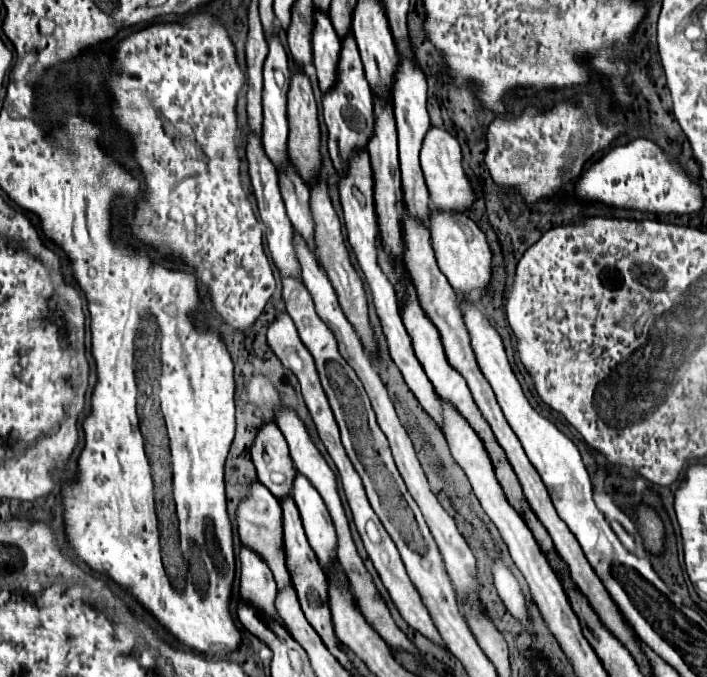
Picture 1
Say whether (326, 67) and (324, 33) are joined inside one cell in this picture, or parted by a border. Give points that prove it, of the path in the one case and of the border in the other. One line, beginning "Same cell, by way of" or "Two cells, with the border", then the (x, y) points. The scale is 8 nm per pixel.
Same cell, by way of (320, 53)

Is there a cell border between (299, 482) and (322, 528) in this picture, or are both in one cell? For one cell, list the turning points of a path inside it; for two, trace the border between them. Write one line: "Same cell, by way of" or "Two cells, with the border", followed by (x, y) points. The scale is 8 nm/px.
Same cell, by way of (311, 513)

